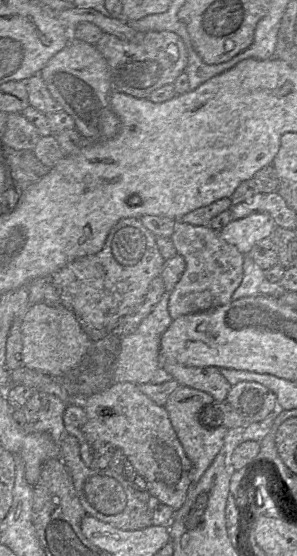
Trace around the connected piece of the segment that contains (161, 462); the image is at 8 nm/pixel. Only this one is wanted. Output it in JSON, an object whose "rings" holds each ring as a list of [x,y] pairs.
{"rings":[[[130,382],[114,383],[104,391],[93,394],[84,399],[82,401],[82,406],[85,410],[88,422],[90,422],[92,427],[94,427],[95,431],[100,436],[100,438],[106,443],[110,444],[111,446],[120,449],[121,452],[126,456],[128,461],[133,466],[133,470],[145,480],[146,490],[150,493],[150,495],[156,497],[160,503],[171,507],[175,512],[178,511],[179,508],[181,508],[181,506],[184,504],[188,491],[191,487],[191,480],[189,477],[189,472],[191,470],[191,461],[186,456],[183,446],[181,445],[172,427],[167,410],[162,406],[156,405],[153,401],[151,401],[145,394],[143,394],[139,390],[137,384]]]}

